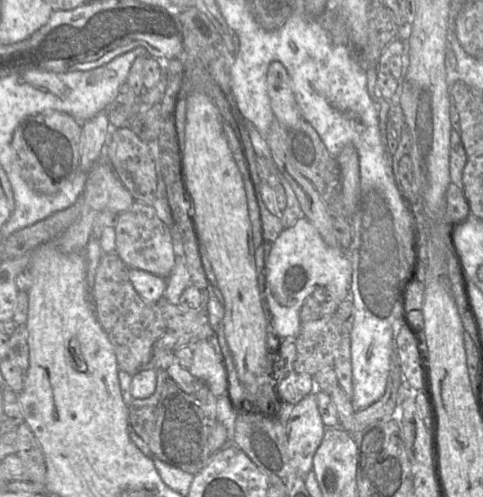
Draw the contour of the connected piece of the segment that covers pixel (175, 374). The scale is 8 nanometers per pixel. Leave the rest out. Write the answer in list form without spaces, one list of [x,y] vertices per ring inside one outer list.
[[[155,351],[150,364],[157,374],[155,392],[148,398],[133,399],[128,405],[132,430],[162,462],[197,475],[215,453],[209,449],[209,437],[217,422],[216,397],[208,385],[183,368],[173,351]]]

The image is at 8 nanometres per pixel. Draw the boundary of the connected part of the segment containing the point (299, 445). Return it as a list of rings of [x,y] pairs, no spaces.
[[[314,393],[307,395],[293,406],[285,426],[288,458],[304,478],[312,471],[313,457],[327,429],[322,421]]]

